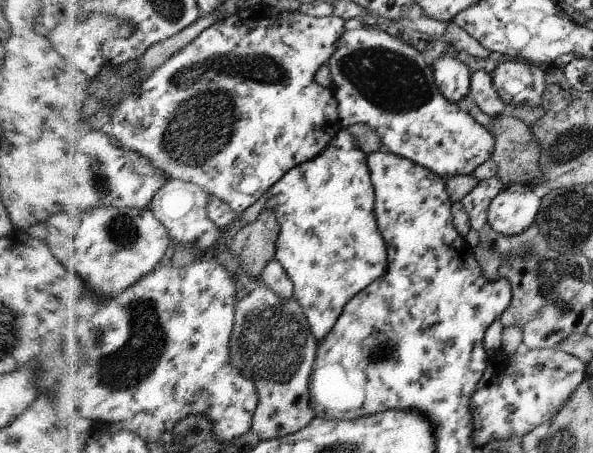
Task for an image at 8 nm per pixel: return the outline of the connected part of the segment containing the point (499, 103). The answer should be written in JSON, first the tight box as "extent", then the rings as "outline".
{"extent":[468,64,506,117],"outline":[[[474,64],[475,73],[470,76],[470,91],[468,98],[473,101],[487,116],[497,117],[506,105],[495,92],[491,81],[490,68],[481,70],[479,64]]]}

